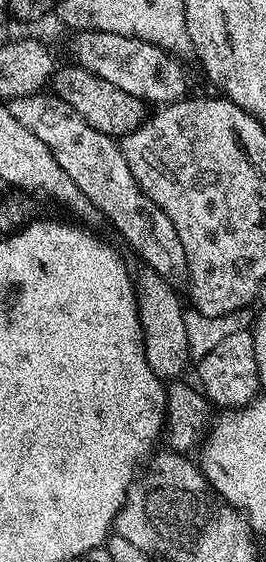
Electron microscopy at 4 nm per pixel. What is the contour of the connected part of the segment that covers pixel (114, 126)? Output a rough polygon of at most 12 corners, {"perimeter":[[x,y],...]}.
{"perimeter":[[76,62],[51,92],[114,138],[147,119],[146,101]]}

